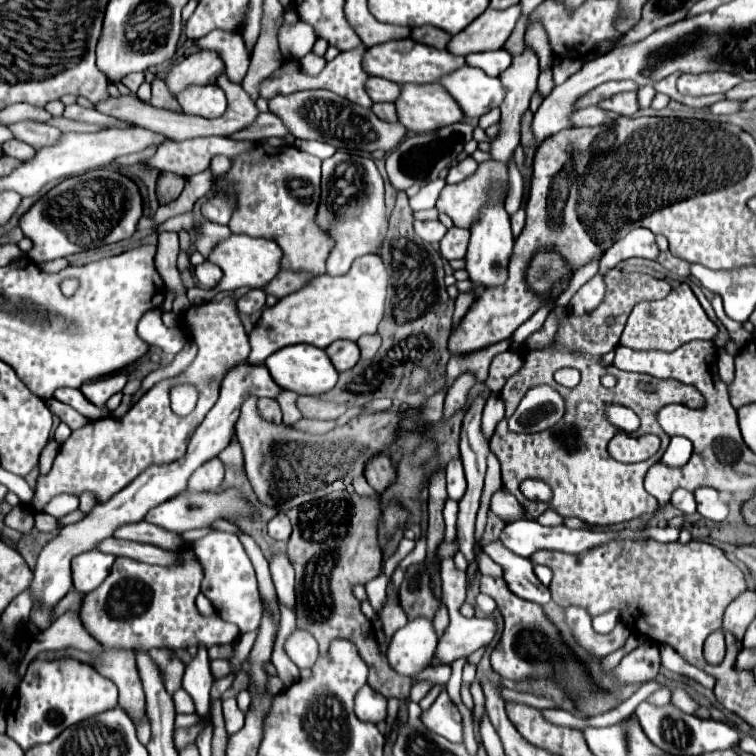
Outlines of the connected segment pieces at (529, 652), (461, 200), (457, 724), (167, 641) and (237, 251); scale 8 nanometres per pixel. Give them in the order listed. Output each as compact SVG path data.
M481 575L479 589L481 589L481 593L495 599L497 609L501 611L504 619L501 639L491 653L491 667L495 673L499 673L501 677L511 679L511 681L521 681L527 677L547 677L547 675L559 677L561 685L571 693L571 697L577 701L579 709L587 715L605 713L615 707L615 697L611 693L601 693L587 683L587 675L585 675L583 667L577 661L573 661L569 649L561 643L557 629L547 621L543 609L537 603L531 603L531 601L525 601L525 599L519 599L517 595L513 595L509 591L509 587L505 585L503 577Z
M497 161L479 163L471 177L443 187L437 199L437 209L447 213L457 227L469 227L473 217L477 217L477 209L485 205L485 185L489 185L493 177L501 177L501 173L505 173L505 169L501 169Z
M443 689L443 693L439 693L439 697L431 705L431 709L423 711L421 719L425 721L427 729L433 729L433 733L443 735L451 743L463 743L461 713L445 689Z
M191 545L181 551L183 563L161 567L161 565L147 565L139 561L115 561L109 577L101 583L101 589L95 589L93 593L87 593L83 599L83 611L81 621L83 627L105 647L123 647L123 649L153 649L153 647L167 647L167 649L179 649L189 645L203 643L205 647L211 645L225 645L233 643L239 637L239 629L233 623L223 621L221 617L201 617L195 607L195 597L201 591L203 581L203 565L197 559Z
M231 233L227 239L223 239L221 243L215 245L215 249L211 251L211 255L207 259L221 267L221 271L225 275L225 281L221 281L219 285L210 290L199 287L188 289L187 297L191 305L199 305L211 301L221 291L235 291L239 287L255 287L255 289L265 287L279 273L281 247L271 239L261 239L261 237L257 239L257 237L245 235L245 233Z

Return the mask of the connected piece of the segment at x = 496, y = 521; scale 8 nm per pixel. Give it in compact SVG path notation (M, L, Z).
M489 510L487 515L487 530L482 539L495 539L497 541L499 539L499 531L503 530L504 527L505 523Z

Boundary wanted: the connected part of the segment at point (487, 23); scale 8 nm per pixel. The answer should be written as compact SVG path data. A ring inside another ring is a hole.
M513 5L505 11L487 9L469 27L453 35L449 41L449 53L469 55L477 51L497 51L505 45L511 31L521 17L521 5Z

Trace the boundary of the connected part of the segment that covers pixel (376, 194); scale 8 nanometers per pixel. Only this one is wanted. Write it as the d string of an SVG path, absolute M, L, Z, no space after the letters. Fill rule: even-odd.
M341 149L333 157L323 161L321 201L317 207L315 223L335 241L327 257L329 275L345 275L357 257L381 251L389 229L389 219L385 207L383 179L371 159L351 155Z

